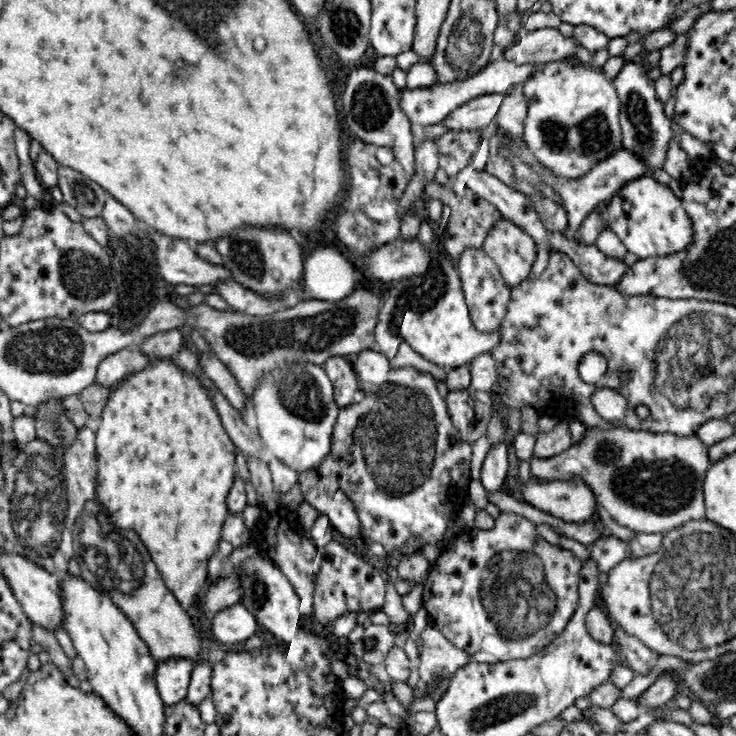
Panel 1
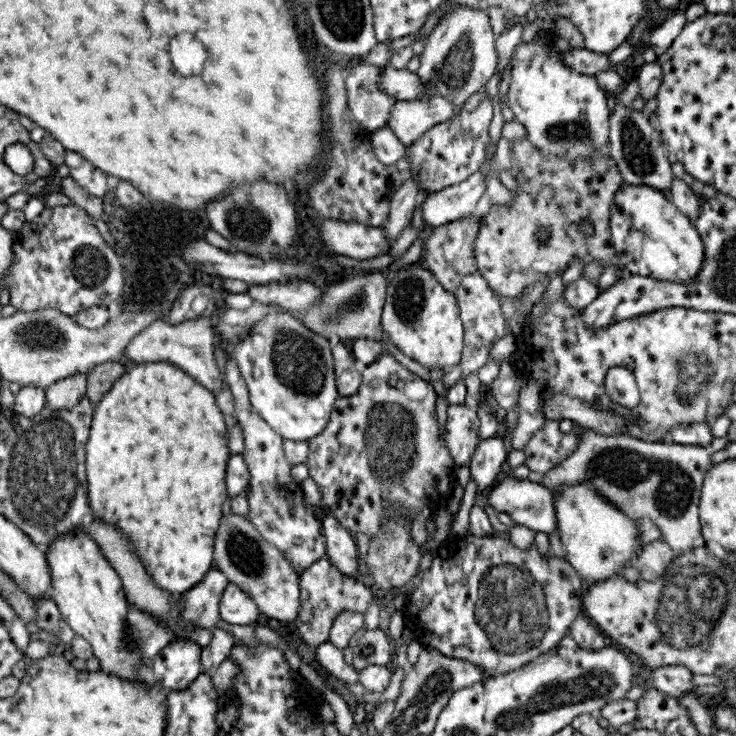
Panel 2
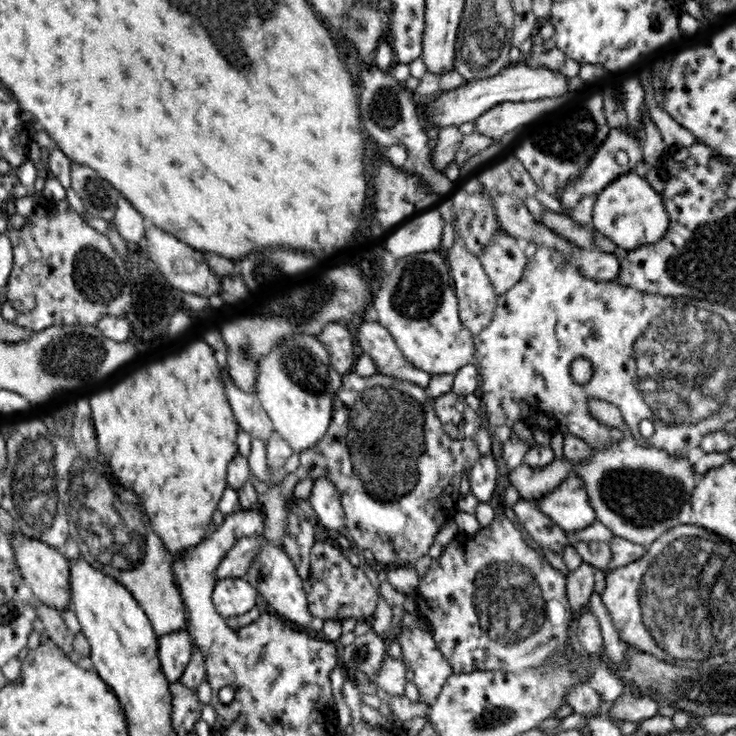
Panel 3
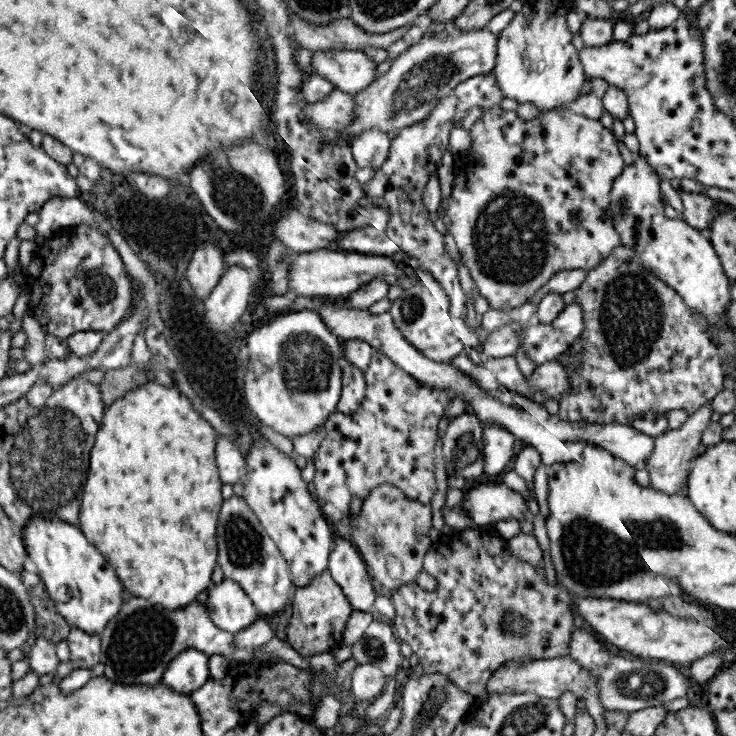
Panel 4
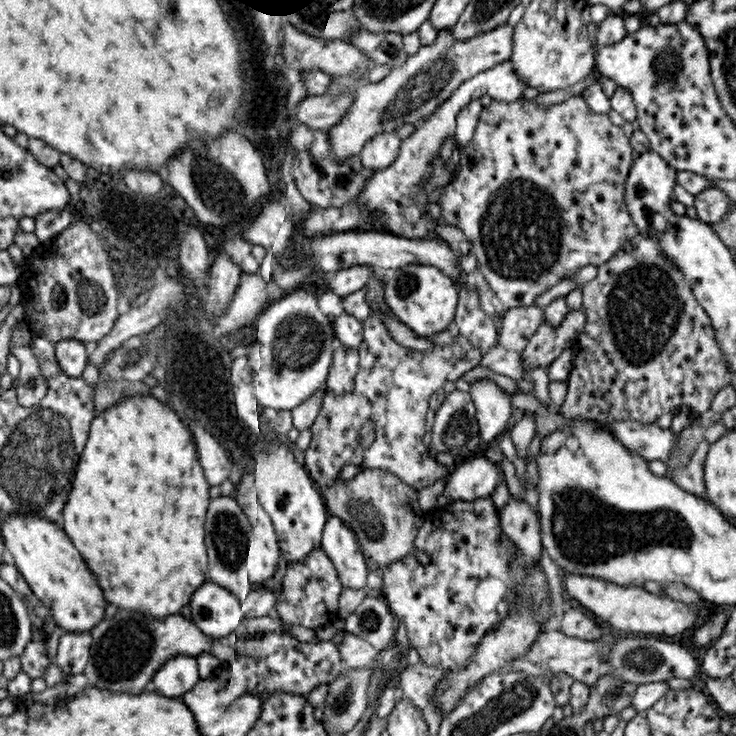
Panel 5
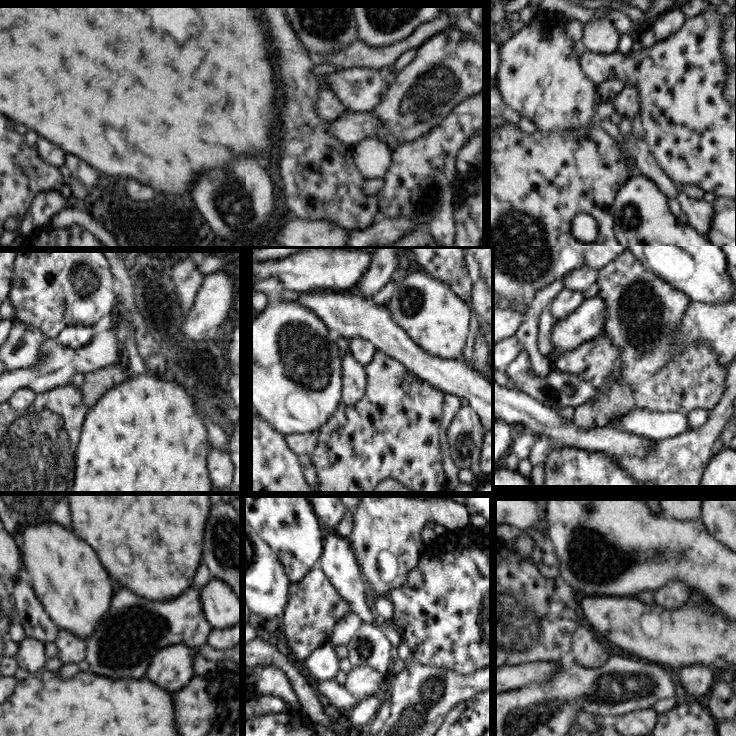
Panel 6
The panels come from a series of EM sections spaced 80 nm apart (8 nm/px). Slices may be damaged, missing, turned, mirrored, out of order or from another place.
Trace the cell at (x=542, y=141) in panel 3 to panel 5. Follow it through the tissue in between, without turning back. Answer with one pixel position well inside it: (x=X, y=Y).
(x=551, y=51)

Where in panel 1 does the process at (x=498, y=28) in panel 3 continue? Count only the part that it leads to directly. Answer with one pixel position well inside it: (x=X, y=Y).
(x=464, y=45)

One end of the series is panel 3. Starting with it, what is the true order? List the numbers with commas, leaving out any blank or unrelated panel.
3, 1, 2, 6, 4, 5

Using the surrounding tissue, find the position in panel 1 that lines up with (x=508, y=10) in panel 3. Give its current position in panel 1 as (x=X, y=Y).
(x=493, y=6)

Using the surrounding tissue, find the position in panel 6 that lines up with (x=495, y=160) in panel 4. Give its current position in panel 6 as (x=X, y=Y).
(x=502, y=169)

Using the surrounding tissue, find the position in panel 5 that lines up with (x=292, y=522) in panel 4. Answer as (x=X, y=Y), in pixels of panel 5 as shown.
(x=287, y=498)

